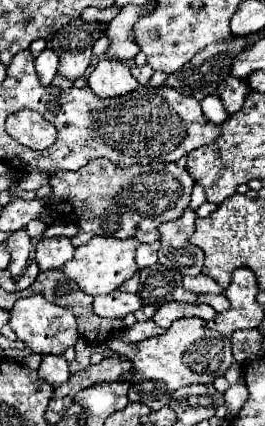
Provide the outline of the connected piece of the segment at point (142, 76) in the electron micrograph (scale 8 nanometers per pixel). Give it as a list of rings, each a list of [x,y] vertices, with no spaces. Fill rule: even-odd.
[[[135,65],[135,67],[131,69],[131,75],[133,75],[141,85],[147,85],[147,83],[149,83],[149,77],[153,75],[153,69],[151,69],[149,65],[141,65],[141,67]]]

